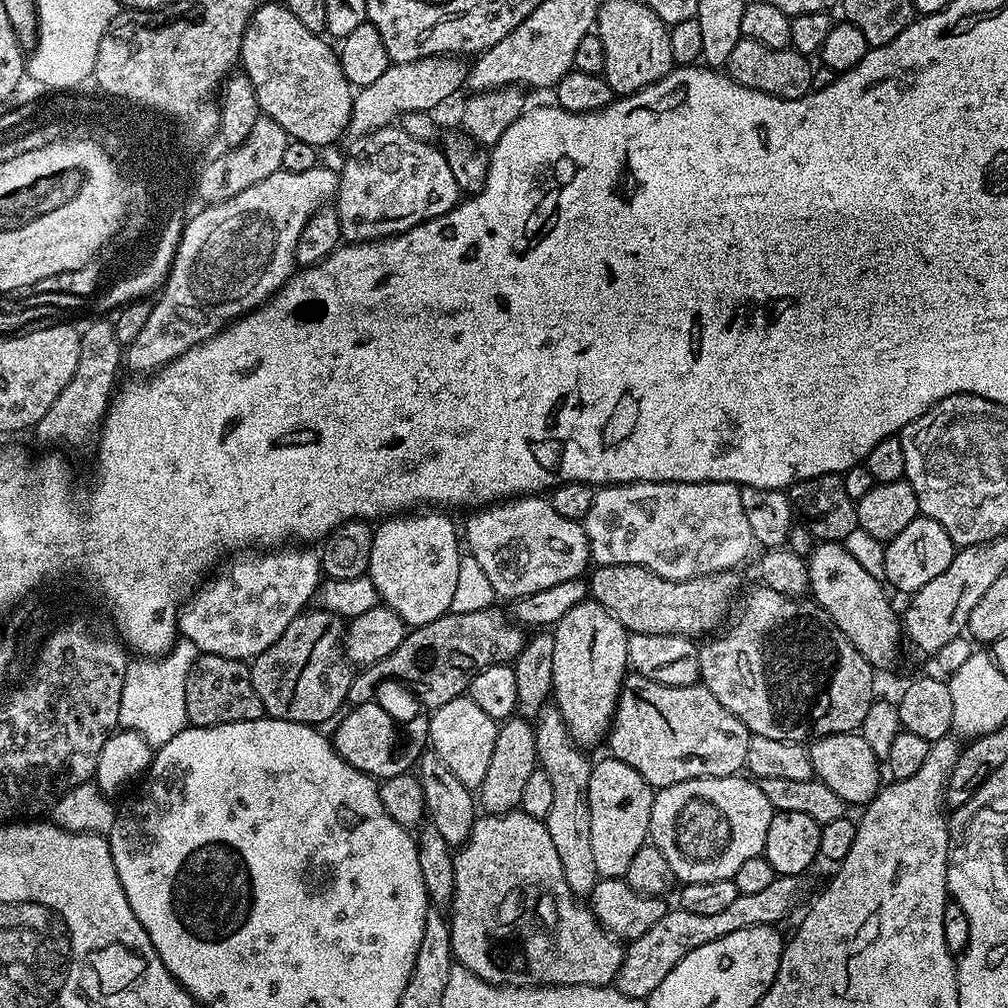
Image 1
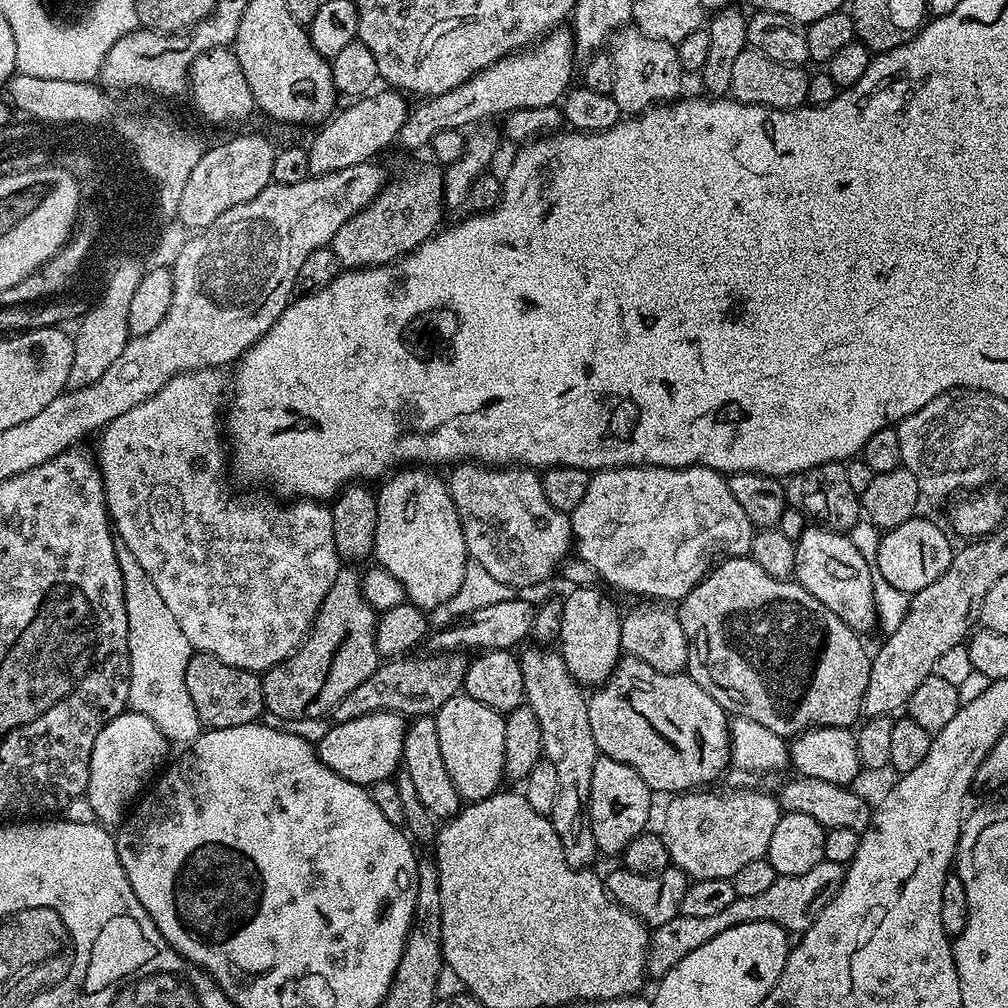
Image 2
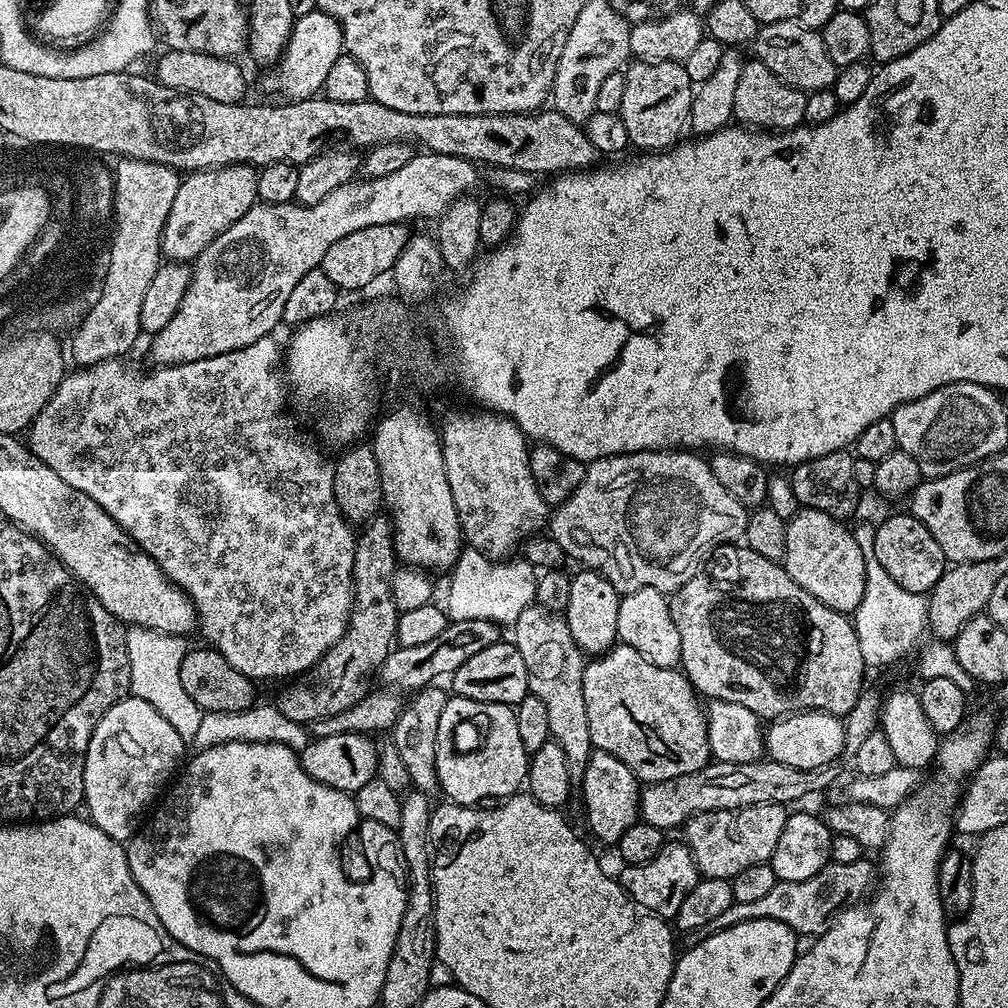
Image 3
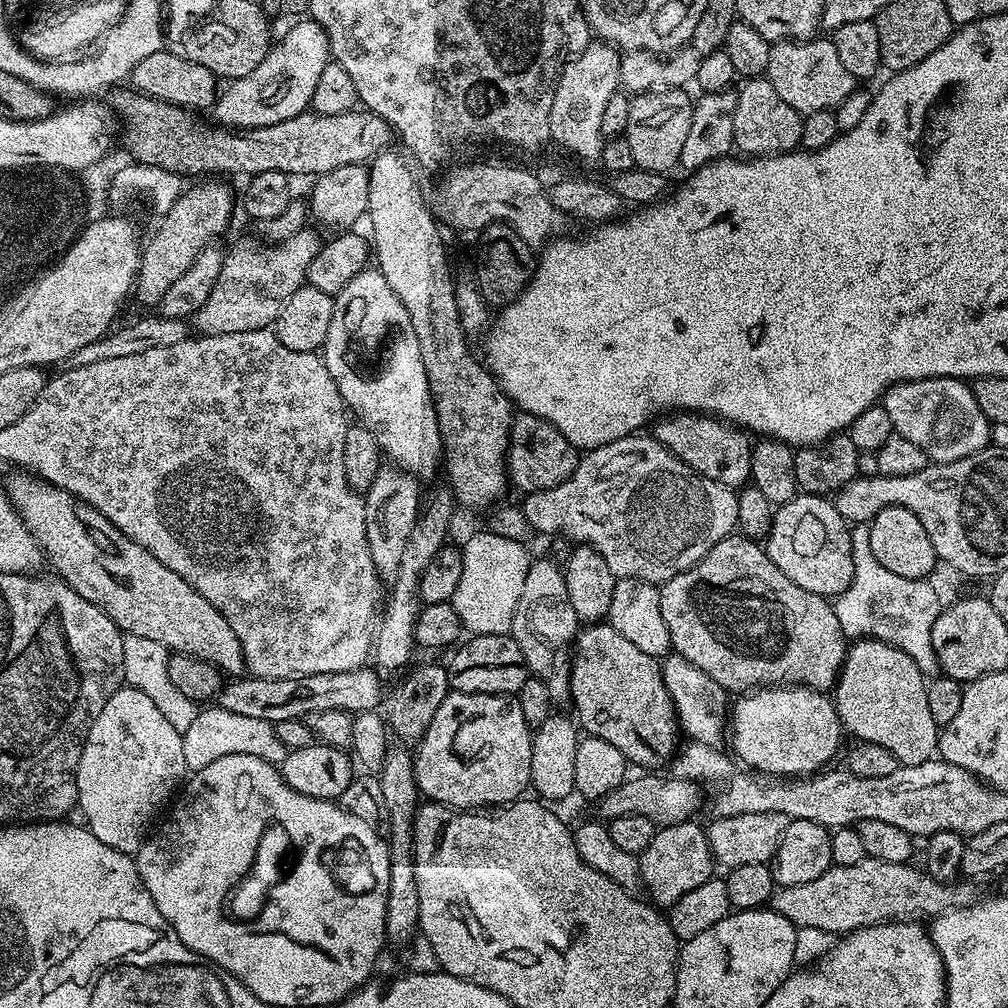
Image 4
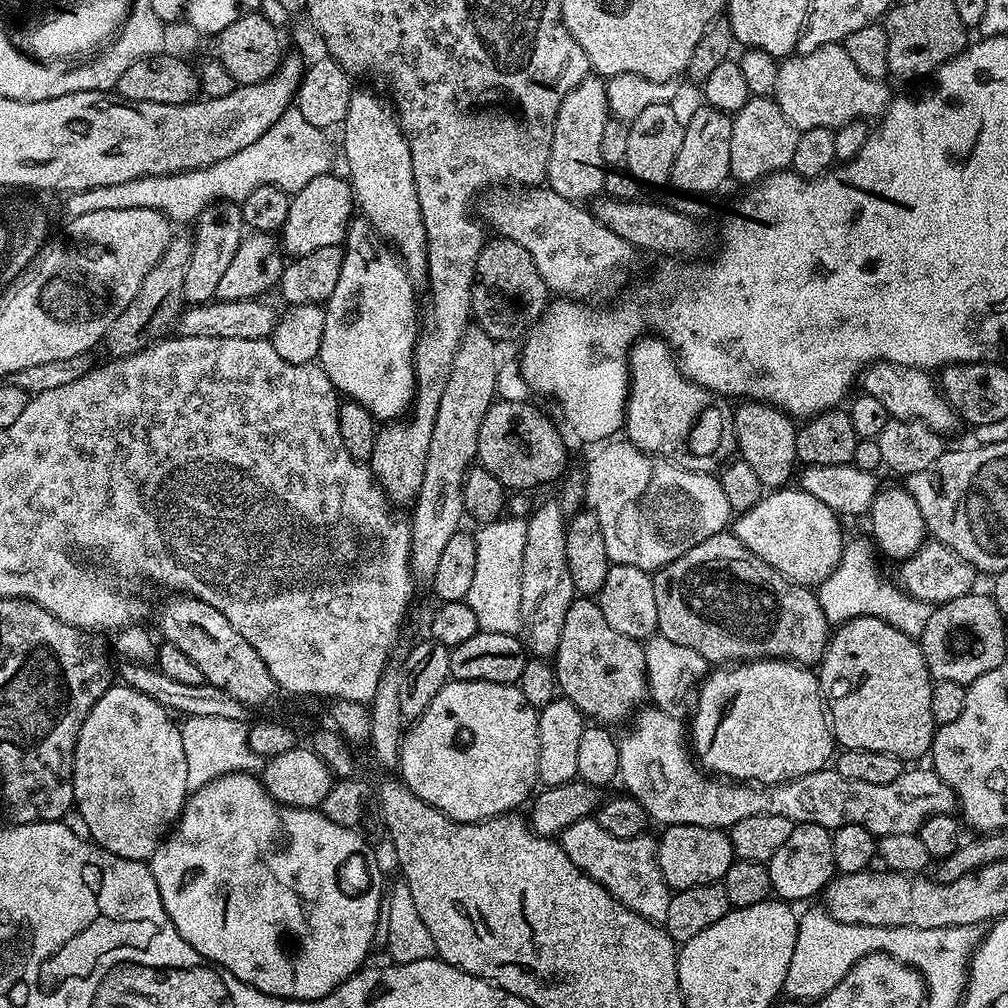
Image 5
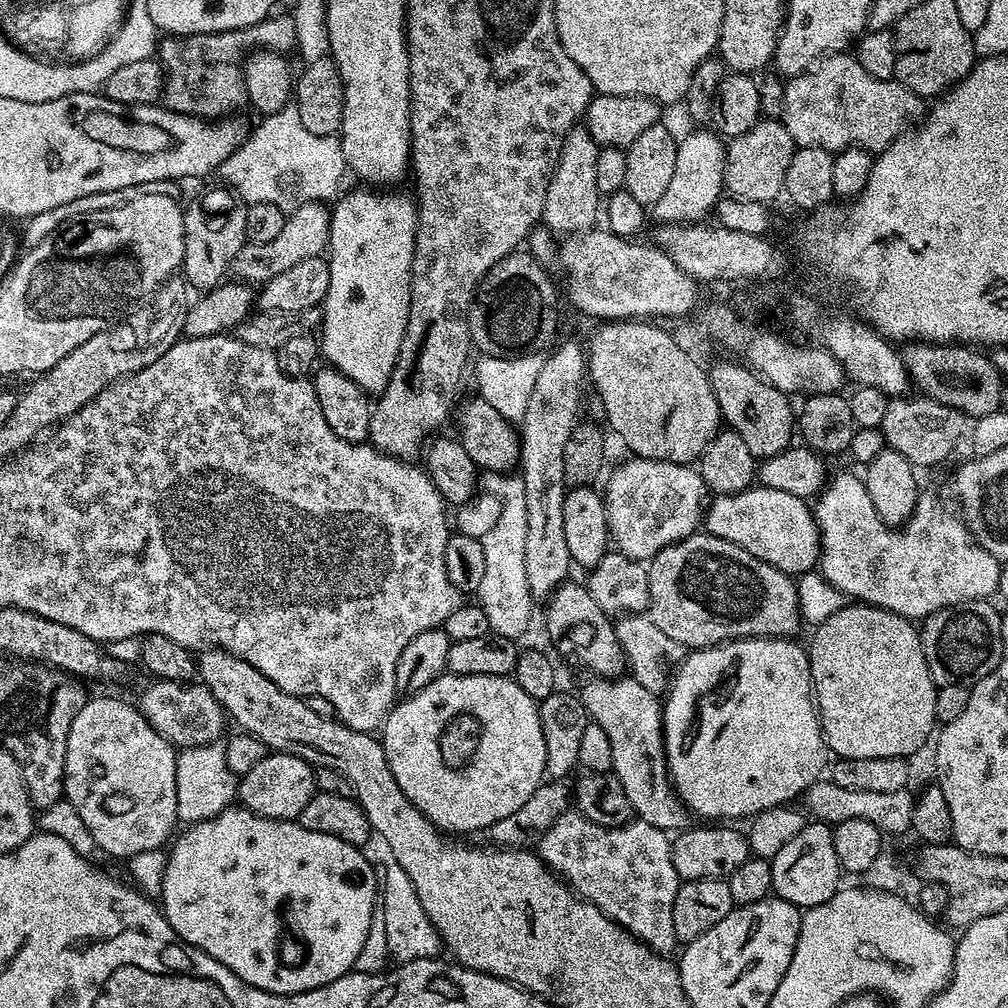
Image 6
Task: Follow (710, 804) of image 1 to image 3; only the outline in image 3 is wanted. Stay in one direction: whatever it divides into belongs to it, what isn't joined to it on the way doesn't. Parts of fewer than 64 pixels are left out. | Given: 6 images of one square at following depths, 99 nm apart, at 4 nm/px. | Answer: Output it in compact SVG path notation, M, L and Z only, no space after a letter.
M763 804L746 806L734 810L714 810L702 812L688 819L683 825L683 843L688 845L701 877L731 880L734 874L746 870L746 866L767 864L778 846L782 826L786 826L790 812L783 804Z

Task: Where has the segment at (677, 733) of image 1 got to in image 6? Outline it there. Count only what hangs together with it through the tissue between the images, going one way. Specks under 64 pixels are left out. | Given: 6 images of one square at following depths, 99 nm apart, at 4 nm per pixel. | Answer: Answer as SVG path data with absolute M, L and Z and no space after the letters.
M565 582L548 597L544 612L544 628L548 631L548 640L552 643L551 651L557 657L561 656L568 664L577 664L580 668L585 668L588 674L596 678L620 678L625 675L626 661L624 659L624 651L616 637L616 629L613 621L610 619L609 613L602 610L602 606L598 606L598 602L594 602L594 598L590 598L587 587L583 583L572 584L573 582Z

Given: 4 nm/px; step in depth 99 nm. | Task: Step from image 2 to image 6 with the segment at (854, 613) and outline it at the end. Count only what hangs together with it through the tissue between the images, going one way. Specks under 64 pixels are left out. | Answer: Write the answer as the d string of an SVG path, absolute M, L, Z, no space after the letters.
M753 486L742 493L717 495L712 501L707 505L702 521L703 527L710 535L722 538L726 542L734 542L734 546L742 546L746 554L754 554L754 558L788 573L793 578L817 567L820 558L820 528L816 525L813 509L804 505L807 504L805 497L786 494L786 490Z

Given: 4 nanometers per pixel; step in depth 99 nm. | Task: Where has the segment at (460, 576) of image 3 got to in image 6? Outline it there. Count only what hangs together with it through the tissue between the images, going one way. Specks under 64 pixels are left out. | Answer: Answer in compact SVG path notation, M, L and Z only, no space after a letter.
M515 479L508 480L501 488L499 495L507 498L502 506L502 514L494 526L483 538L486 550L486 571L482 574L482 586L478 593L478 603L482 610L486 610L488 631L494 632L502 638L519 641L520 636L528 632L528 623L532 620L534 601L530 594L530 586L526 586L526 502L524 501L524 485Z

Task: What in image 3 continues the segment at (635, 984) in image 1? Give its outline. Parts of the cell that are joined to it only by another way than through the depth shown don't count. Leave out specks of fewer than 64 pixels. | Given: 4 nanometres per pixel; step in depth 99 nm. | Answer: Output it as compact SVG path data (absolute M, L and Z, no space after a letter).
M861 858L858 862L834 864L829 862L825 868L818 870L814 878L806 878L806 882L786 882L777 880L762 899L755 902L733 902L730 910L726 910L710 922L707 931L717 932L723 928L734 926L738 922L770 918L774 922L782 922L790 926L792 931L800 936L817 937L828 929L829 924L840 915L841 911L867 897L873 891L874 881L878 872L868 858Z

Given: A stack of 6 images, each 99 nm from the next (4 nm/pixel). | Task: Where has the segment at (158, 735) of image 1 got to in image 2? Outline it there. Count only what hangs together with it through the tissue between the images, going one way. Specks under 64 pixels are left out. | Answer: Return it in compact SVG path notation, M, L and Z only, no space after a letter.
M121 547L118 555L120 569L124 572L124 601L128 619L128 653L130 654L128 708L133 712L146 714L173 745L187 746L202 731L198 710L194 710L194 702L186 690L186 666L190 662L194 650L190 646L186 634L182 632L182 626L174 618L174 614L170 614L170 610L166 610L166 602L162 602L162 594L158 594L154 582L146 574L146 570L134 558L131 547Z

